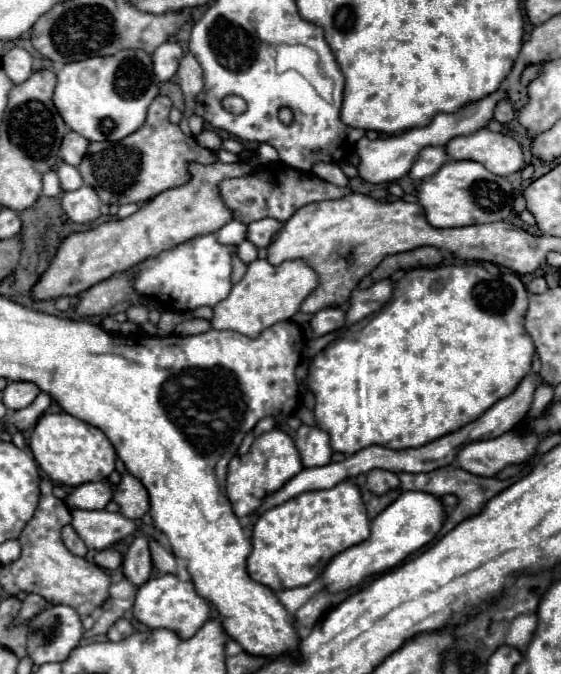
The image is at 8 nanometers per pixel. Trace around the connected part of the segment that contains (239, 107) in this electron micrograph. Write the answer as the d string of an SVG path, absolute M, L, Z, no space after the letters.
M226 96L224 100L222 100L222 106L224 106L224 110L228 110L228 112L232 112L232 114L242 114L242 112L246 112L246 102L240 98L240 96Z

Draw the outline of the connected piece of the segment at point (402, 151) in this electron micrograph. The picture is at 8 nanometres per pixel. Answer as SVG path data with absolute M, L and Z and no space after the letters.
M500 88L494 94L490 94L490 96L486 96L478 102L470 102L456 112L450 112L450 114L440 112L430 120L430 124L410 128L410 130L406 130L398 136L386 136L386 138L376 138L376 140L368 140L366 136L360 138L358 144L356 144L356 154L360 156L360 166L358 166L360 176L366 182L372 182L372 184L390 184L390 182L406 176L408 170L412 168L414 158L418 156L418 152L422 148L444 146L448 140L452 140L456 136L470 136L470 134L482 130L482 128L486 128L488 122L492 120L496 104L502 102L502 100L508 100L508 90L506 88Z

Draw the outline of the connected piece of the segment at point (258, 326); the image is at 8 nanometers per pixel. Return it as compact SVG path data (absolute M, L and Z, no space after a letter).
M254 260L248 266L244 278L232 286L230 296L214 306L214 316L210 320L212 328L234 330L248 338L258 338L272 324L290 320L298 312L302 300L316 288L316 284L316 272L308 268L304 260L288 260L278 268L270 266L268 260Z

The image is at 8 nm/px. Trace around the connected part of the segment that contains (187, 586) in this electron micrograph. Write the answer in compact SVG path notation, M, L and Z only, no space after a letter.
M166 574L166 576L154 576L144 586L138 588L136 602L134 602L134 618L152 630L166 628L172 630L178 638L188 640L210 618L210 606L204 598L196 594L192 582L182 582L174 574Z

